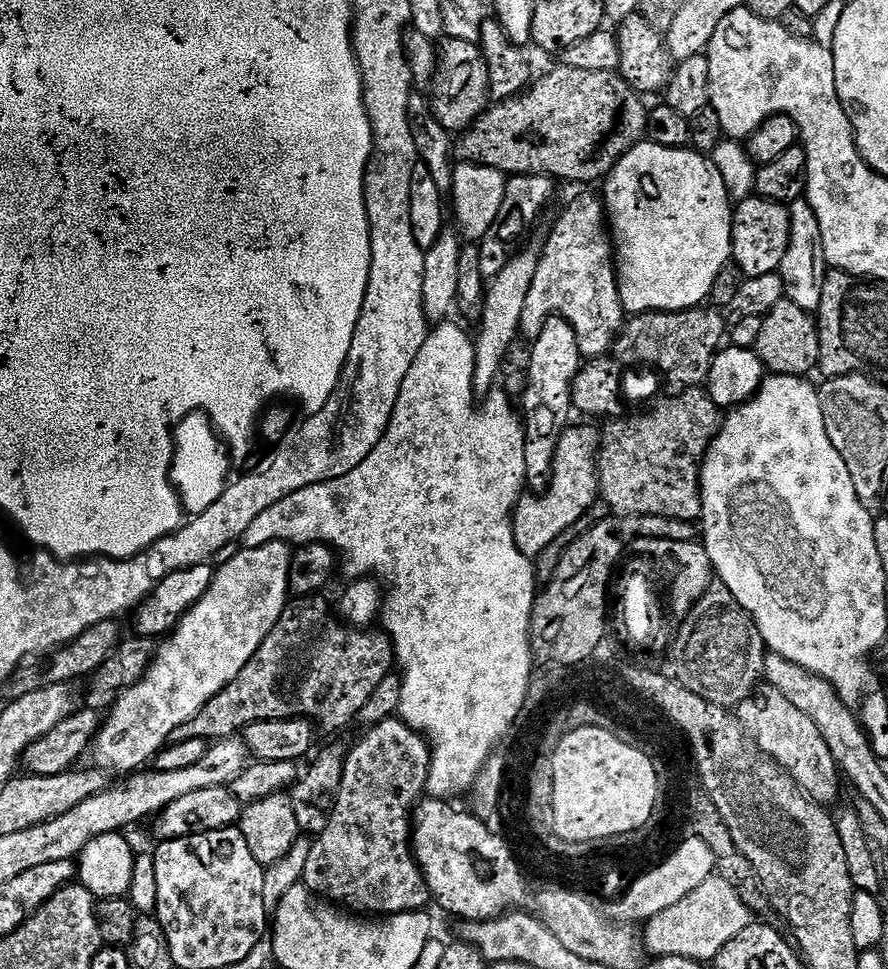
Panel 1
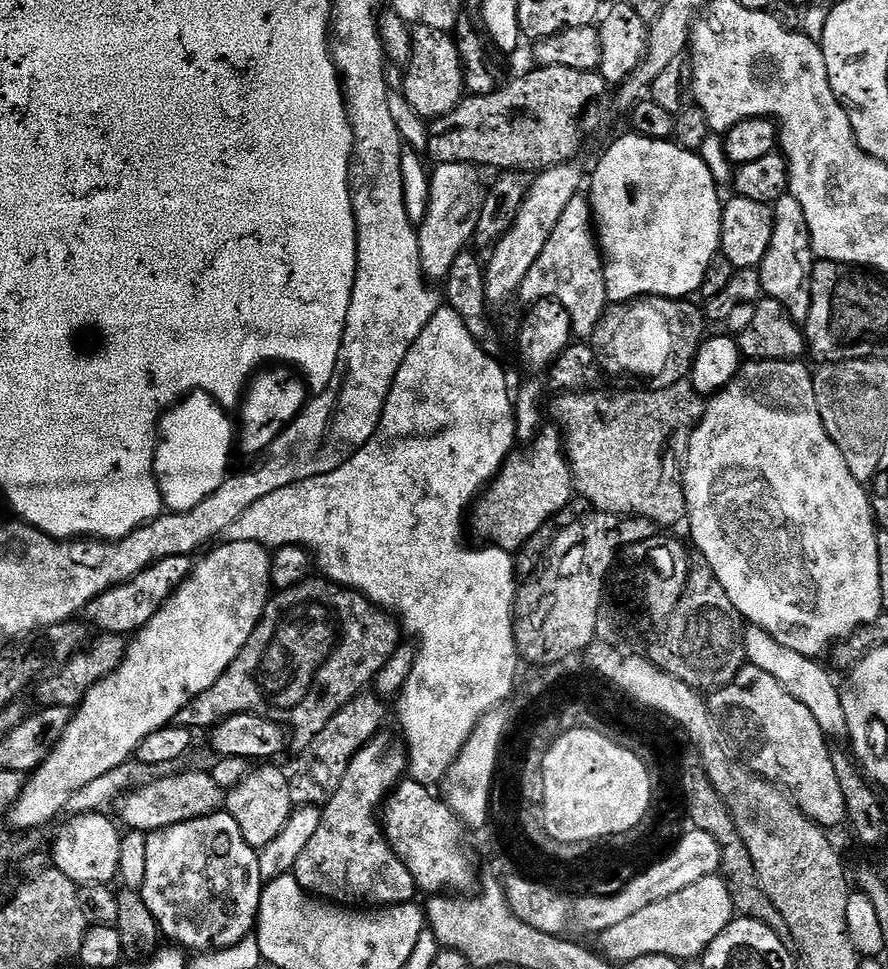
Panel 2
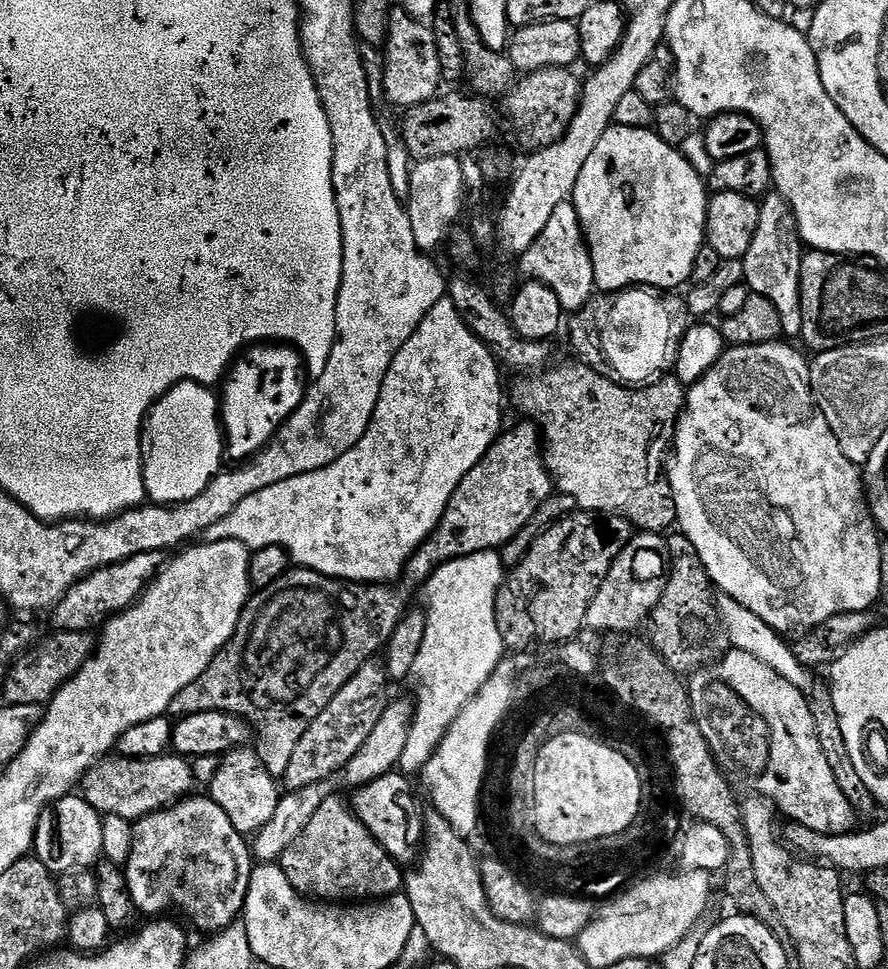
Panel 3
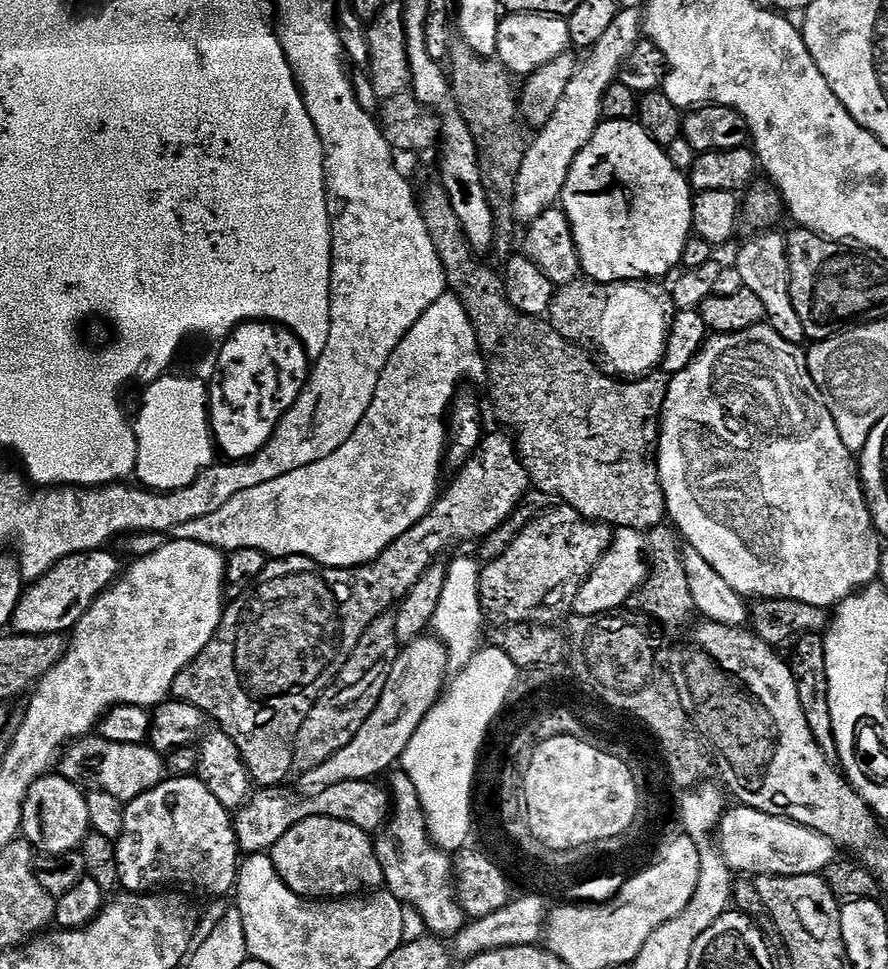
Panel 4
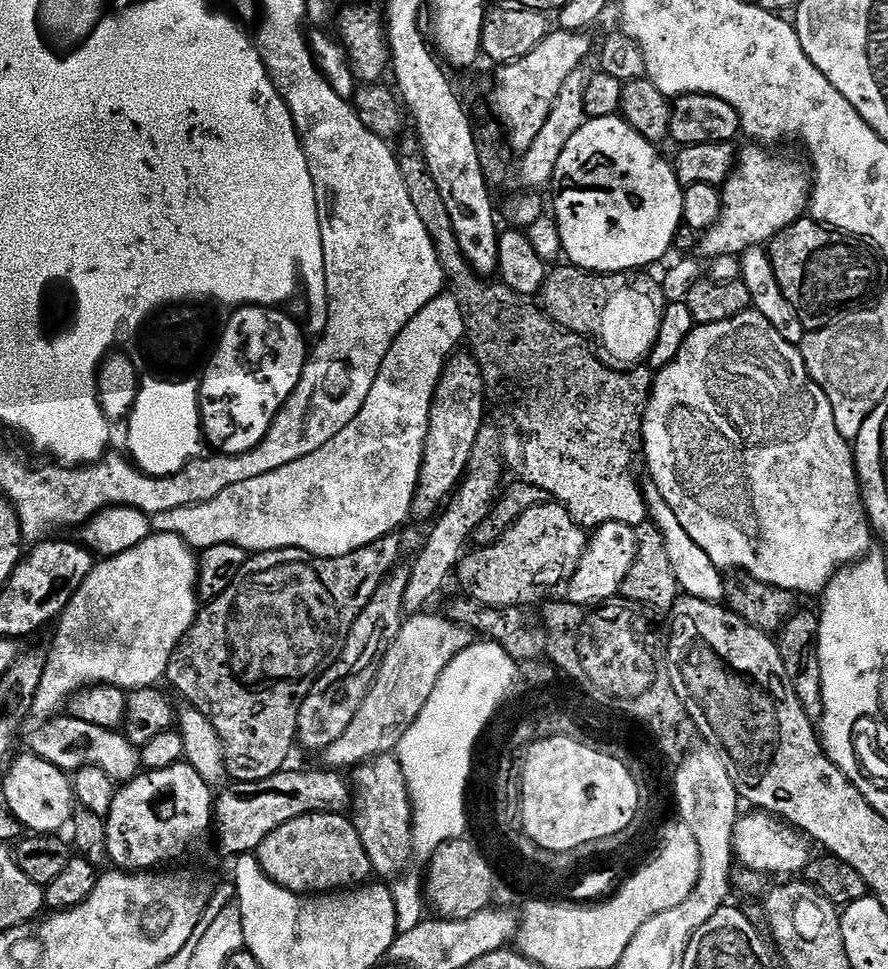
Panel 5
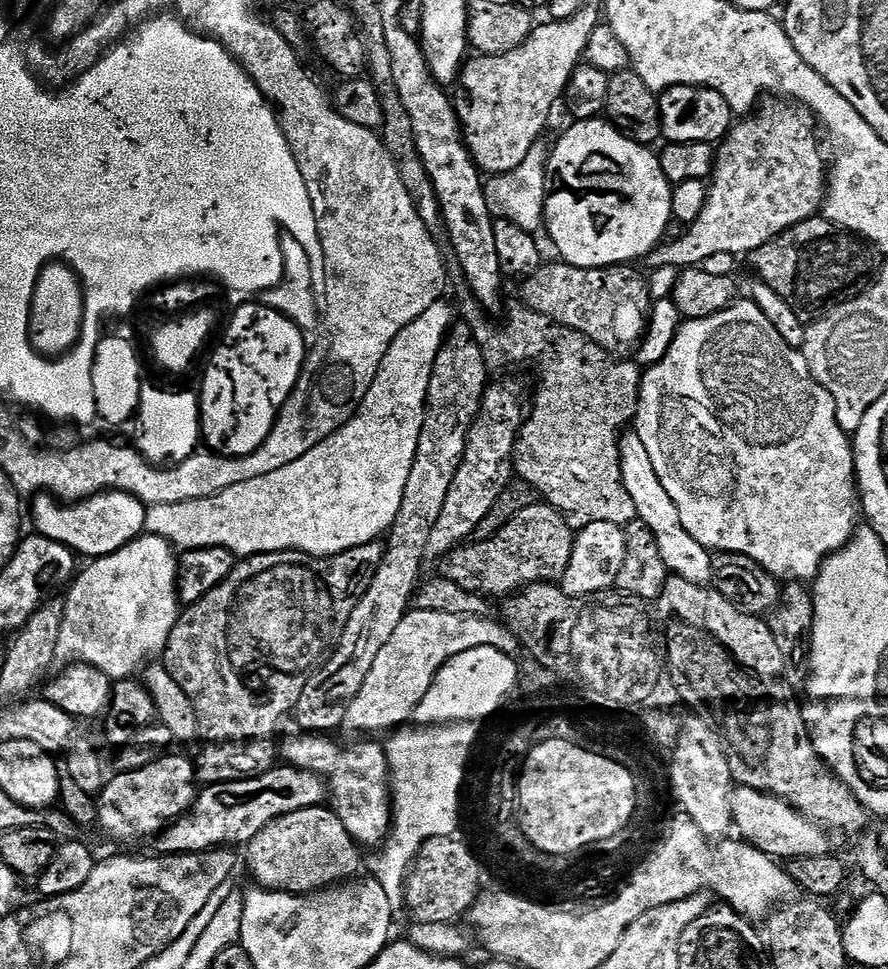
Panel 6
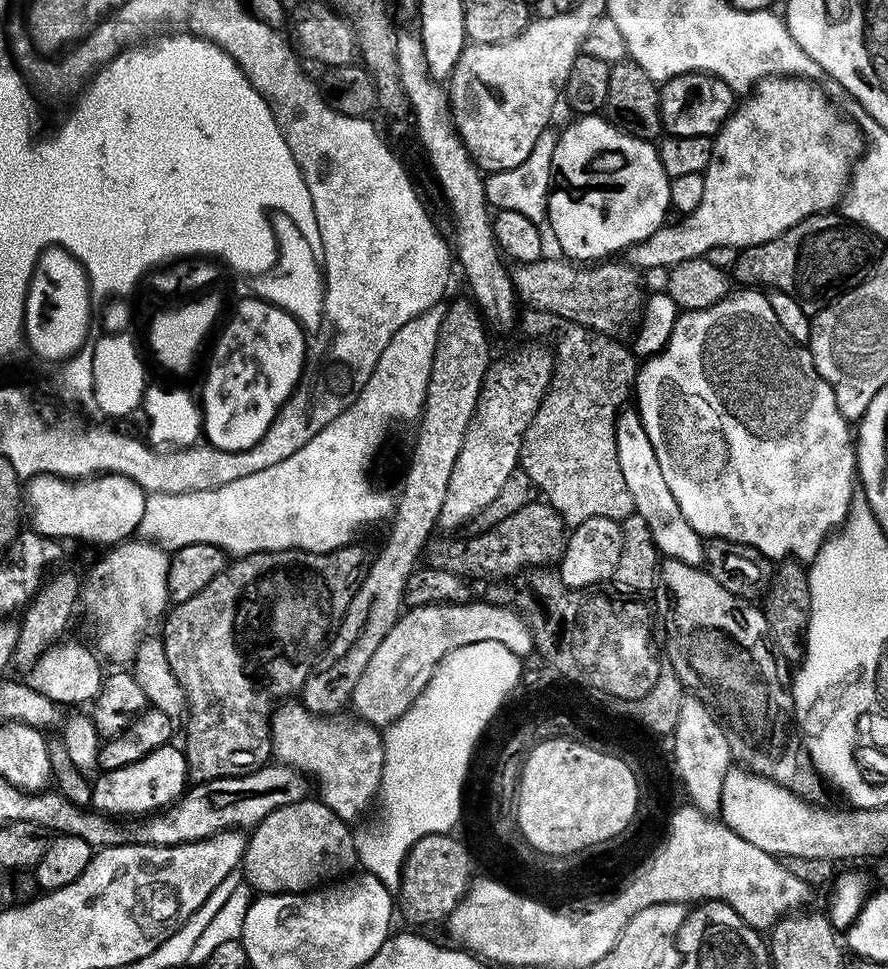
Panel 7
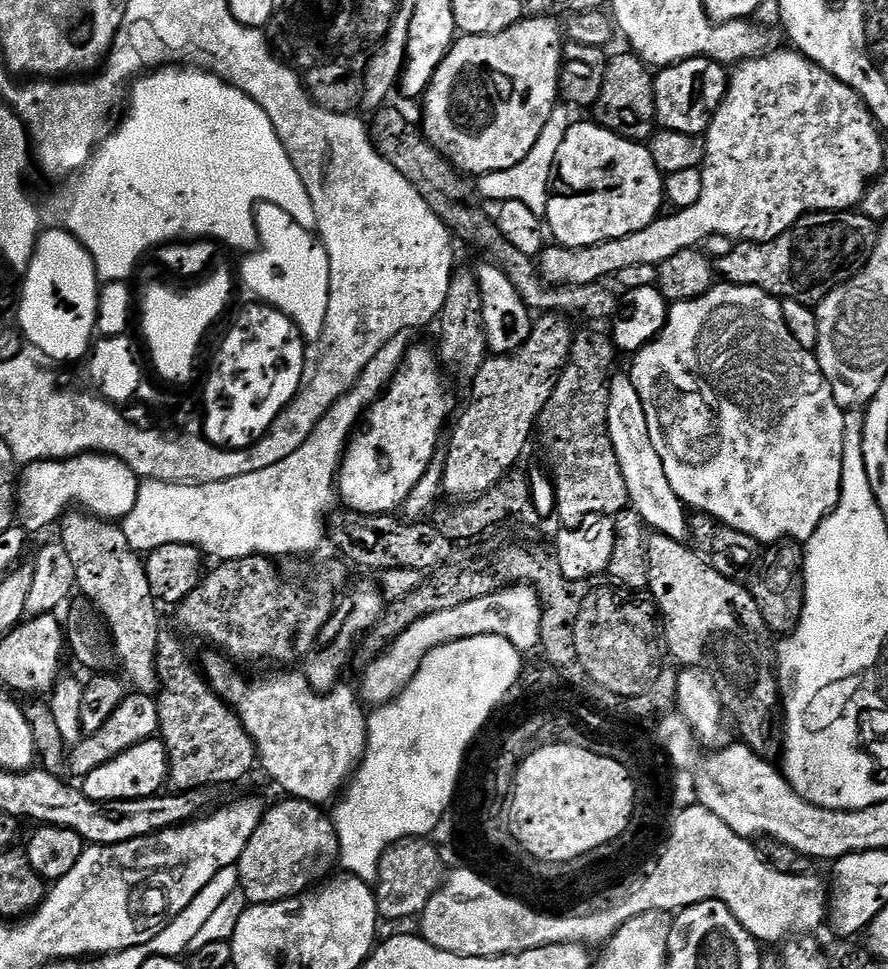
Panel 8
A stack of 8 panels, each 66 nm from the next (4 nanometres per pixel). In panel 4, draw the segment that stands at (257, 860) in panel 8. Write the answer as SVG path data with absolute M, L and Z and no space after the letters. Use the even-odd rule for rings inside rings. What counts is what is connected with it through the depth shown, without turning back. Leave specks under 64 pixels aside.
M311 816L286 830L282 838L271 848L270 855L274 862L274 870L282 878L282 882L294 894L310 900L335 900L371 894L385 887L382 862L378 862L376 845L369 833L363 832L350 822L342 822L329 816Z

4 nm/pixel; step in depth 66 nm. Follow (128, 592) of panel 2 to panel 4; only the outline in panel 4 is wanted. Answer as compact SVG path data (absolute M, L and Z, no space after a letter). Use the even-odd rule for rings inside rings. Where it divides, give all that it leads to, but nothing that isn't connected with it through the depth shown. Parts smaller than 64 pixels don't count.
M104 548L61 560L51 573L37 581L37 584L31 585L21 595L10 625L13 633L21 636L69 633L97 597L107 591L121 574L122 566L120 568L119 560Z

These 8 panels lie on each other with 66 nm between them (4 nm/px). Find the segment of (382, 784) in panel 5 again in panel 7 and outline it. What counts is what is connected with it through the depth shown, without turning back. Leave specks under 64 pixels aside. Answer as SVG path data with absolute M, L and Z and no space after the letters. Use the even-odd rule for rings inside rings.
M292 702L281 703L271 713L271 751L272 748L276 751L276 756L280 759L277 761L283 767L291 768L309 781L316 780L320 803L334 810L334 814L341 816L345 822L353 822L371 804L373 807L380 789L380 778L384 769L384 740L381 729L359 718L343 720L344 716L340 714L320 716L309 712L303 703L288 703Z

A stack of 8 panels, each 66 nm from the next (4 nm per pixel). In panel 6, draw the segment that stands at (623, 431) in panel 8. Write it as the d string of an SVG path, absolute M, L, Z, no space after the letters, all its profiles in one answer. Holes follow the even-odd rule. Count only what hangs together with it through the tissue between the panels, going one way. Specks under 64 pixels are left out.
M635 430L625 431L621 435L620 465L626 490L630 490L630 498L634 498L636 515L642 522L646 522L646 526L650 526L650 530L654 530L654 538L658 538L658 550L662 550L662 558L669 573L692 580L696 584L707 585L714 576L709 549L703 548L686 532L686 526L682 526L682 514L678 514L674 498L666 494L666 486L662 486L658 470L654 468L654 462L651 461L642 438Z

